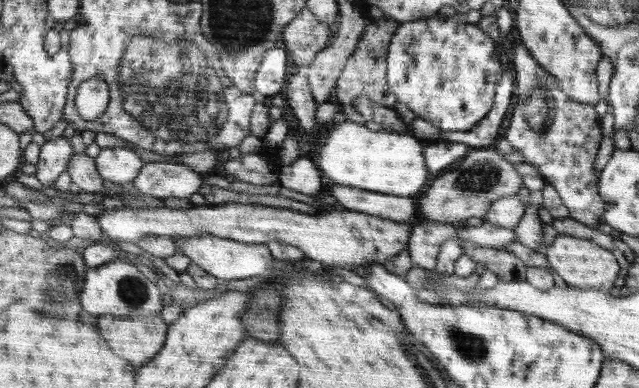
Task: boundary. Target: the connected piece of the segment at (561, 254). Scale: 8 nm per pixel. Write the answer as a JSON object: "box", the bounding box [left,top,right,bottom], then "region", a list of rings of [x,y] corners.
{"box":[544,234,620,293],"region":[[[559,234],[554,242],[546,247],[544,253],[551,270],[562,276],[567,285],[581,290],[601,290],[608,293],[620,272],[620,266],[612,252],[590,239]]]}

